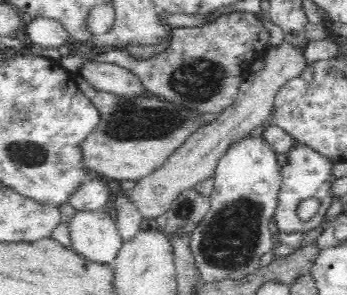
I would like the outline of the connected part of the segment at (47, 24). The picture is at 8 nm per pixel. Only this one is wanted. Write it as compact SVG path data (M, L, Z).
M44 17L33 18L27 25L26 32L32 43L37 43L43 49L47 49L47 47L57 49L57 47L67 44L70 35L59 20Z

